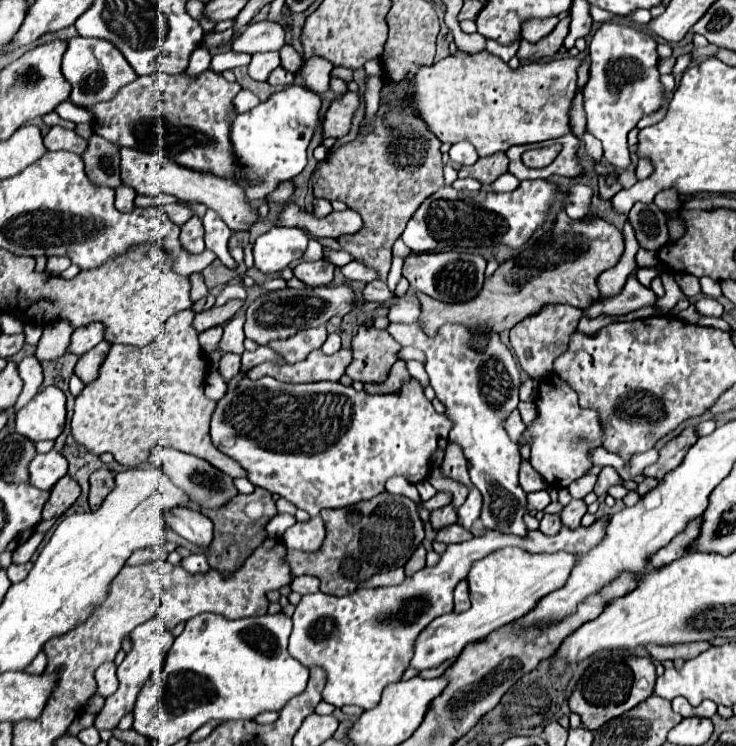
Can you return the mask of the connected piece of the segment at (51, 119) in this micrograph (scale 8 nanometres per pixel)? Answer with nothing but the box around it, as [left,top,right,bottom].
[43,112,75,130]

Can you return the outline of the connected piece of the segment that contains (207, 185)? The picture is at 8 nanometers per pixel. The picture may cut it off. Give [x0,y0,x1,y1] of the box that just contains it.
[119,148,257,230]

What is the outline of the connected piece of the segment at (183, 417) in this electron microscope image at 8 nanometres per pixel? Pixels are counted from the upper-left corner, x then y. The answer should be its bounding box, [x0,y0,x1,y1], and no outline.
[73,310,247,478]

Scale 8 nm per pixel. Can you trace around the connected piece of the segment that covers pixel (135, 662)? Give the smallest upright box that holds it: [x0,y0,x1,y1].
[95,618,175,730]

